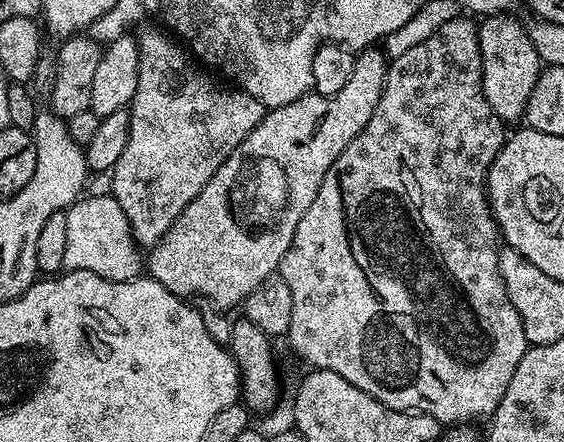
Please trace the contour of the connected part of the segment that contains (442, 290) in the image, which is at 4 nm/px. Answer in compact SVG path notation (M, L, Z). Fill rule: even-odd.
M459 18L452 22L444 22L444 26L440 26L440 30L436 30L436 34L432 34L432 38L424 38L424 42L420 42L420 46L412 46L412 50L404 50L404 54L393 57L389 61L386 69L384 90L380 94L380 102L376 106L376 110L372 110L372 118L368 118L368 126L364 126L364 130L360 134L356 134L356 138L352 138L352 142L348 142L348 146L340 154L340 158L336 158L336 162L332 162L328 174L324 174L324 182L320 182L320 190L316 194L312 206L308 206L308 211L305 212L304 218L300 218L300 226L296 226L296 234L292 234L292 246L288 246L288 254L284 254L282 265L278 267L277 271L277 275L282 276L284 282L288 282L288 290L292 290L292 326L288 333L288 341L290 340L295 354L300 359L307 360L311 369L323 368L324 370L332 370L336 374L340 374L340 378L348 378L348 382L352 382L352 386L364 390L364 394L376 398L384 406L395 408L401 412L409 412L411 410L423 412L432 418L436 418L438 423L443 426L466 426L474 422L470 420L483 419L482 421L485 421L493 416L500 398L504 398L504 390L508 386L508 382L512 382L512 374L516 374L516 366L520 366L520 358L524 358L528 347L524 326L520 322L520 314L516 314L516 310L504 290L504 282L498 273L500 233L498 224L494 221L494 215L490 213L490 202L486 195L486 176L490 173L490 167L496 158L496 154L502 149L502 145L506 143L508 132L502 120L496 118L496 114L492 114L492 106L488 106L488 102L484 98L484 90L482 89L482 55L480 54L480 42L478 41L478 26L473 19L470 20Z

